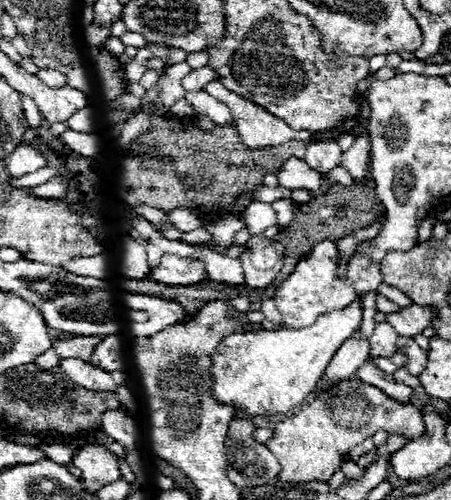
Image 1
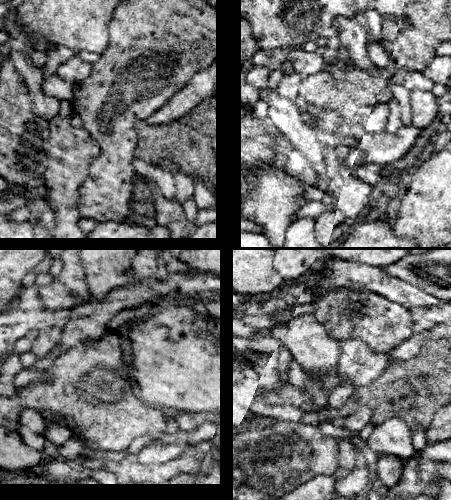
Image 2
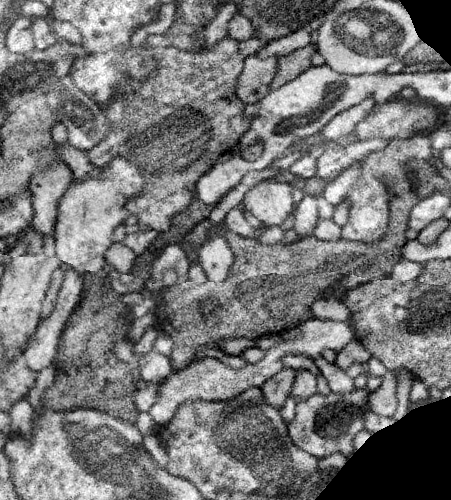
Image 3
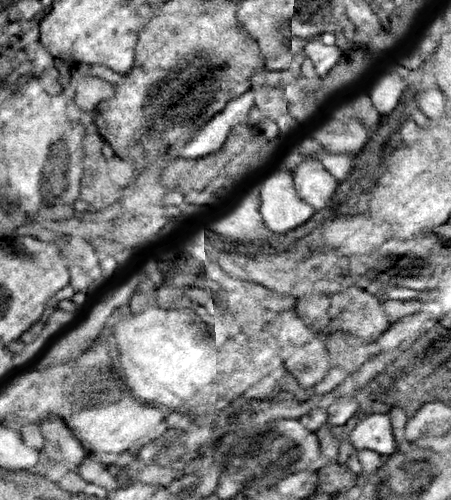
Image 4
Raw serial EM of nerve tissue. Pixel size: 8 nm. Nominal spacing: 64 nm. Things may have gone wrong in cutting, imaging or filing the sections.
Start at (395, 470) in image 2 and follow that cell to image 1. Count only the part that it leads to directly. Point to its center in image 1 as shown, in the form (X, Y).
(114, 493)

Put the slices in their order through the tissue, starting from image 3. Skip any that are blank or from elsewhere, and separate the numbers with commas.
3, 1, 4, 2

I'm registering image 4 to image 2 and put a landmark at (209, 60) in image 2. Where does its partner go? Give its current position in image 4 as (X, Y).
(242, 89)

